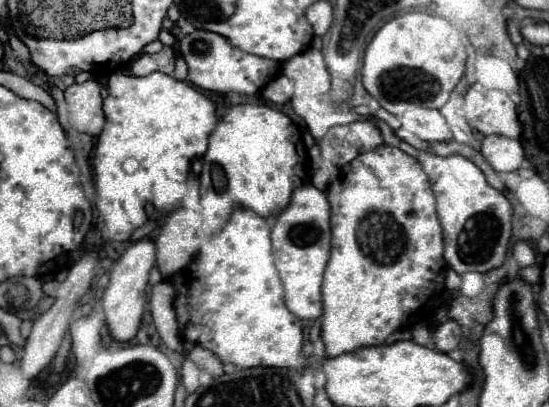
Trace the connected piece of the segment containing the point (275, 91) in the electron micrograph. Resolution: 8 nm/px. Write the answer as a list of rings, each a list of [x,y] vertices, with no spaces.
[[[280,75],[274,81],[270,81],[266,85],[266,89],[262,91],[264,99],[268,99],[272,103],[278,103],[278,105],[288,103],[290,97],[292,97],[292,93],[294,93],[294,83],[286,75]]]

